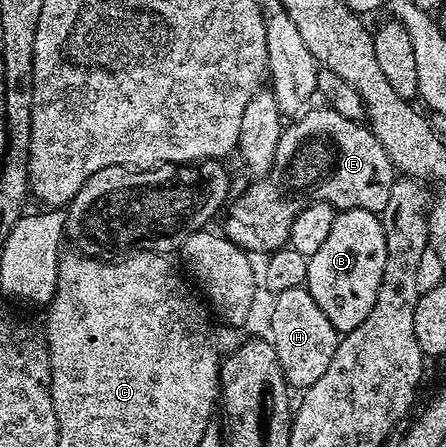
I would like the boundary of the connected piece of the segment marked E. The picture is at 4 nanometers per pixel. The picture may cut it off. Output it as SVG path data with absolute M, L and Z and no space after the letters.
M309 108L282 129L272 168L262 182L252 181L238 198L236 195L228 207L229 215L228 210L224 215L224 236L250 255L265 256L286 245L295 216L311 204L326 202L338 212L379 212L391 196L395 171L368 125L339 116L334 110L320 109Z

